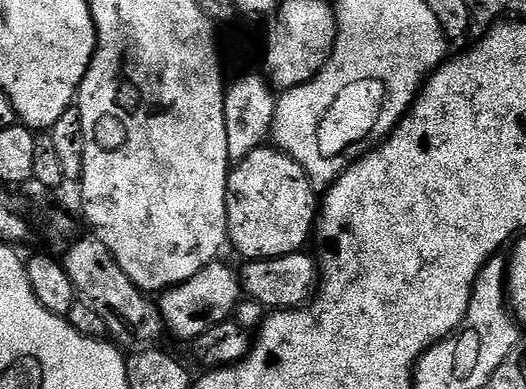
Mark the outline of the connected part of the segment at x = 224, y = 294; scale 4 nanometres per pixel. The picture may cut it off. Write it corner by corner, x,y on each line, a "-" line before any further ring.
216,262
202,268
185,283
167,289
160,295
157,307
166,331
183,339
184,342
190,342
210,326
230,319
240,299
241,285
236,271
223,265
222,262

